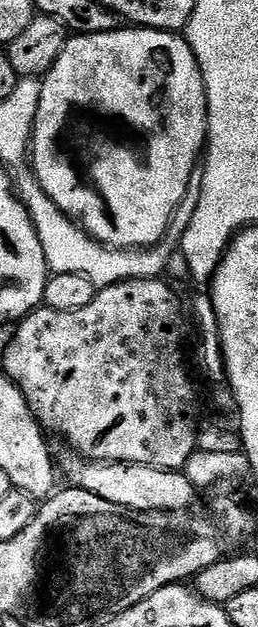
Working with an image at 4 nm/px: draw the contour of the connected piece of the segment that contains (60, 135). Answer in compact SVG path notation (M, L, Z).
M119 27L113 33L74 35L67 40L64 51L60 51L56 63L41 78L41 82L40 103L36 111L32 138L32 173L37 177L40 187L44 187L52 203L56 203L56 207L62 209L66 217L82 226L101 245L108 245L112 249L137 251L158 244L170 229L170 220L174 218L174 212L178 210L188 191L191 177L195 176L196 166L206 147L206 132L210 130L204 79L196 55L186 42L185 36L174 31L145 27Z

